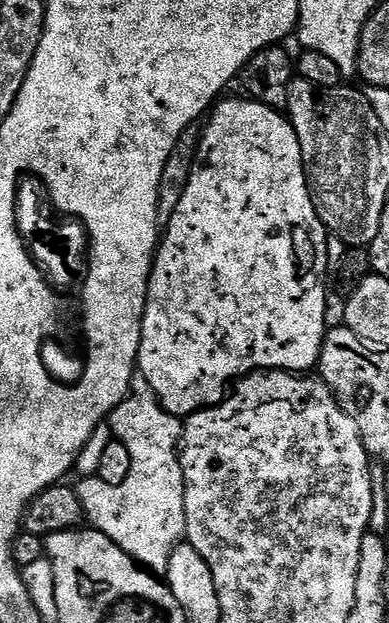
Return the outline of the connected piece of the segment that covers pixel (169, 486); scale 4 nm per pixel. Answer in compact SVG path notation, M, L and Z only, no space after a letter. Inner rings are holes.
M138 371L133 374L133 388L125 396L123 403L119 403L119 407L111 414L107 423L97 425L95 434L91 435L86 447L77 456L76 473L89 478L86 481L76 482L75 488L92 528L107 535L107 539L115 542L128 557L132 557L138 565L154 575L168 574L173 549L176 545L182 544L185 537L185 480L179 456L179 442L182 436L182 418L167 412L161 406L155 391L149 386L144 375ZM115 437L116 440L129 446L131 459L135 463L133 472L127 476L126 482L121 486L111 486L97 476L102 454Z

